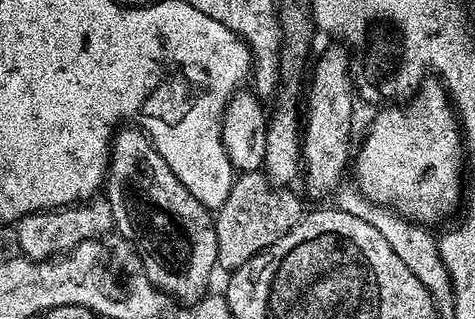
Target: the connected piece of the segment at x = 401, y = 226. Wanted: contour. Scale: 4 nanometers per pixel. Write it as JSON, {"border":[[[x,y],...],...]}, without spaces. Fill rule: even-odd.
{"border":[[[356,186],[341,187],[335,193],[334,204],[342,211],[354,214],[354,218],[362,218],[362,222],[370,222],[370,226],[374,226],[374,230],[378,230],[378,234],[382,234],[382,238],[386,238],[386,242],[390,242],[390,250],[394,250],[394,254],[398,254],[398,258],[402,258],[402,262],[406,262],[406,267],[413,272],[414,278],[418,278],[418,282],[422,282],[422,286],[426,286],[428,291],[439,297],[441,301],[443,301],[442,299],[444,302],[451,301],[452,280],[444,271],[443,262],[440,261],[437,237],[431,236],[428,233],[431,231],[427,227],[401,216],[399,212],[387,206],[373,203]]]}

